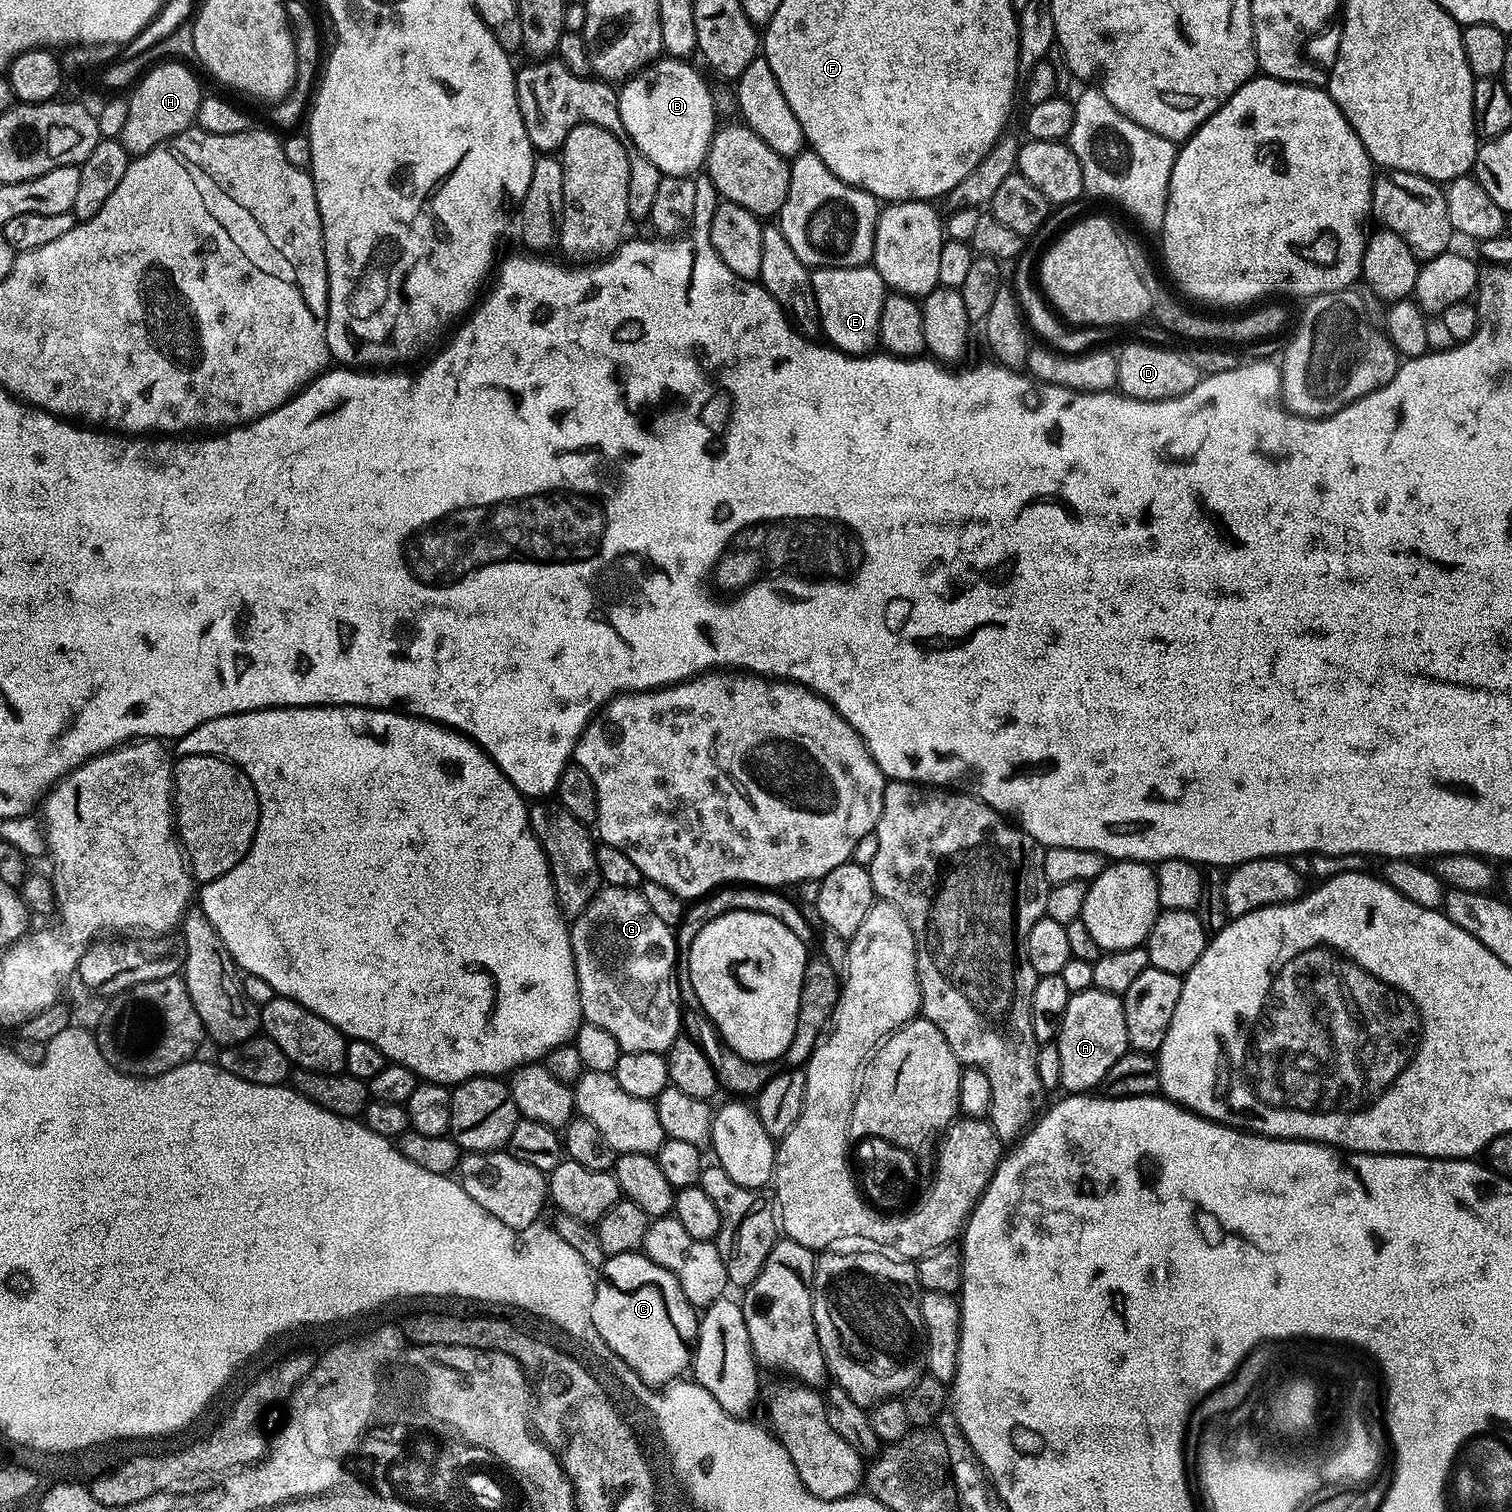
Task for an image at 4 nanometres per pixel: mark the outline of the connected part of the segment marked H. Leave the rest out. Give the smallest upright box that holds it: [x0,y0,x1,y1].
[118,62,202,157]

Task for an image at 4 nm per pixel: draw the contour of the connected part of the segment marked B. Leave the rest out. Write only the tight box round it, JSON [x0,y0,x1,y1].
[618,58,718,176]

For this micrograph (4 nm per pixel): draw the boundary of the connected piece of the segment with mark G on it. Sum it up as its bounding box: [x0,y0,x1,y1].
[570,886,682,1053]

